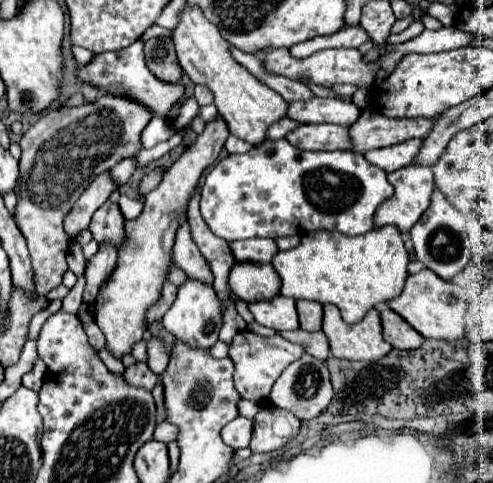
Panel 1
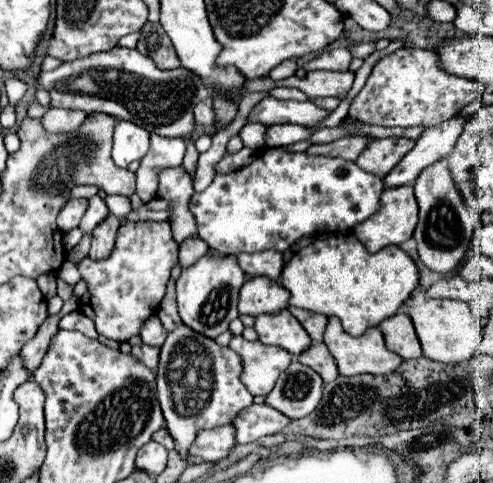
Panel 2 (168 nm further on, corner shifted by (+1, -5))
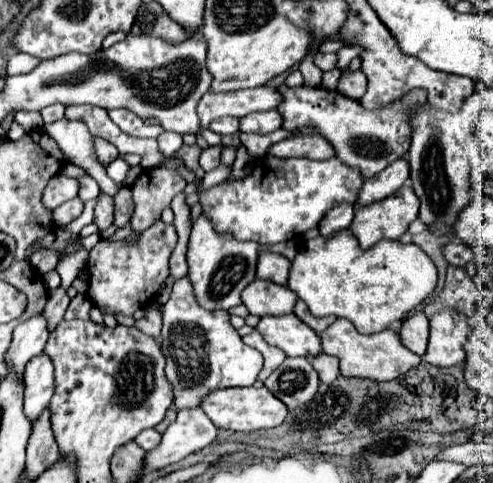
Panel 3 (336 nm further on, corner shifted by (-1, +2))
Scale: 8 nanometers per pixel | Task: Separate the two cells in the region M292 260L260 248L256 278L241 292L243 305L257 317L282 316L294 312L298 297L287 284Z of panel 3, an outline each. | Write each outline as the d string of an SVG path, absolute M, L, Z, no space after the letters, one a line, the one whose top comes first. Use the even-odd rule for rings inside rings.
M260 248L256 278L274 281L279 285L286 285L290 275L292 260L279 255L279 253L266 252Z
M255 278L241 292L243 305L257 317L282 316L294 312L298 297L286 285Z

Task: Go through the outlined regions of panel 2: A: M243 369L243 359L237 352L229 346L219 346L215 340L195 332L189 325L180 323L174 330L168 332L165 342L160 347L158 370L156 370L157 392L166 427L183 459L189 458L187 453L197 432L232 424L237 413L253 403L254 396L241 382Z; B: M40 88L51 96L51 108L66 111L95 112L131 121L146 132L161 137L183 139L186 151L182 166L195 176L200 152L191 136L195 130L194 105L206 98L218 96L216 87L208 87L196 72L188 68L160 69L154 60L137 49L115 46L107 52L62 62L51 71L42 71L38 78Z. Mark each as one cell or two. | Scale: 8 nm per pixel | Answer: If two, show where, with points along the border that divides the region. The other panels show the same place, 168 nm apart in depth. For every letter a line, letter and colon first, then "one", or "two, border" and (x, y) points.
A: one
B: one

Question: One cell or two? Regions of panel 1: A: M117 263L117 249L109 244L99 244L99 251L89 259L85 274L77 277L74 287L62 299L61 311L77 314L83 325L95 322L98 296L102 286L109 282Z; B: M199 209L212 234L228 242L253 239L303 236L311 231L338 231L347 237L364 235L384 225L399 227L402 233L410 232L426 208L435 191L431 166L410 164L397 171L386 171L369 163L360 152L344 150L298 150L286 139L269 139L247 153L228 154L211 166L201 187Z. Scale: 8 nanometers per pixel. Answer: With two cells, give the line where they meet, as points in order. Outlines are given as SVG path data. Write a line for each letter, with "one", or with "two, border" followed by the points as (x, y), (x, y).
A: two, border (85, 274), (86, 279), (82, 301), (77, 313)
B: two, border (387, 174), (386, 178), (393, 192), (378, 205), (373, 215), (377, 227)

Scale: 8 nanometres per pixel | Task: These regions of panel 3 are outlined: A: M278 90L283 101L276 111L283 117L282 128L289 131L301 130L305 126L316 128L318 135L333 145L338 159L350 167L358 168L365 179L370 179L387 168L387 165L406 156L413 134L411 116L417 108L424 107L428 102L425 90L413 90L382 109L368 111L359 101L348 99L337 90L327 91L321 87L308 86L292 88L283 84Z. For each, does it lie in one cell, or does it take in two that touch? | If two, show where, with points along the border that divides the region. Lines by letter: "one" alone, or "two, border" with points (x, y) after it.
A: one

